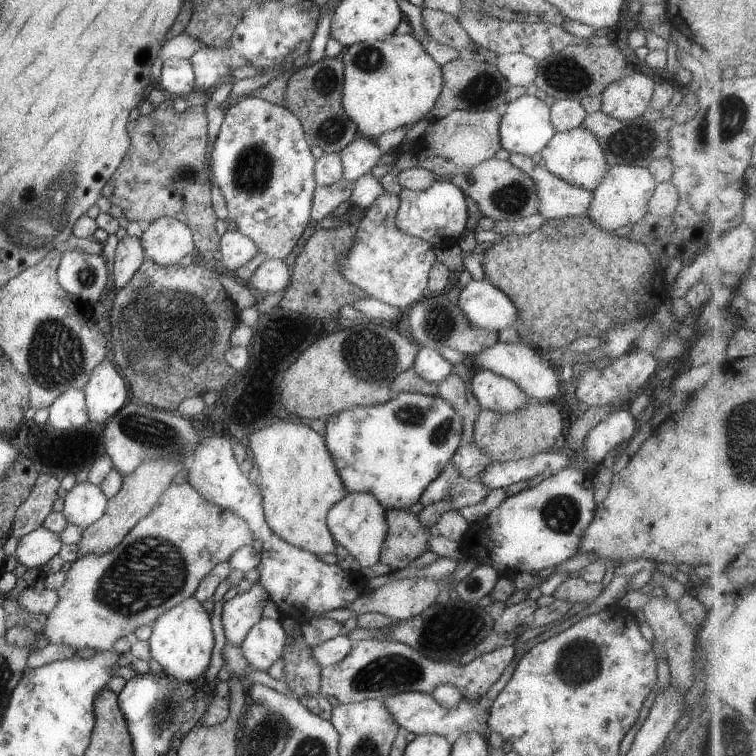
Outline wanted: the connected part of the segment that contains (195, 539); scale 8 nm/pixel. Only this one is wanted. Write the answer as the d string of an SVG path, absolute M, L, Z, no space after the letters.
M186 481L170 484L155 501L153 508L129 532L103 554L83 554L73 560L64 580L56 590L58 600L46 615L42 633L46 644L62 644L74 649L111 649L117 638L125 636L139 626L151 624L163 612L192 596L199 582L216 564L223 562L241 546L251 544L249 526L233 512L207 502Z

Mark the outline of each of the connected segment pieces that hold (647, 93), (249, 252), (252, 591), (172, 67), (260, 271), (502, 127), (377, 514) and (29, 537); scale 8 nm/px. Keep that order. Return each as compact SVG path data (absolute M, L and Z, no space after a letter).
M627 71L623 78L614 80L601 92L600 111L605 114L605 116L614 118L615 120L631 121L635 117L639 117L643 110L647 108L654 84L655 82L653 82L653 80L642 73Z
M237 230L225 231L220 236L218 250L221 253L219 265L231 274L257 254L257 246L253 244L253 240Z
M255 582L251 584L248 590L237 592L231 599L222 604L222 611L220 612L221 633L226 640L226 644L240 646L247 631L253 626L254 622L261 618L261 610L263 610L265 602L271 602L271 600L269 600L267 592L261 588L261 584Z
M169 58L162 63L158 79L161 88L171 98L185 98L195 86L194 72L188 59Z
M265 259L251 274L248 285L259 297L273 294L289 285L289 273L283 261Z
M539 93L525 94L507 103L501 109L498 126L500 148L507 150L509 153L517 153L527 157L539 152L556 133L551 126L549 116L550 107L543 102L543 98Z
M363 492L346 493L327 511L326 524L333 540L336 544L341 544L355 558L360 568L369 568L378 562L379 552L387 532L385 511L371 494Z
M38 526L17 541L13 558L25 568L40 568L61 548L60 536Z

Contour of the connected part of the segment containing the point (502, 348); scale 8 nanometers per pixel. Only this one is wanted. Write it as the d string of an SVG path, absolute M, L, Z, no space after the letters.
M496 341L493 346L485 348L477 356L473 356L468 364L475 364L481 370L490 370L501 377L513 380L527 398L535 401L551 402L559 388L557 384L560 380L552 360L523 344Z

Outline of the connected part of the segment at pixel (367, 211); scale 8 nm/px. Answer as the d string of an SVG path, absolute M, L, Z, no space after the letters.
M384 191L363 210L351 248L337 260L343 278L365 293L401 312L427 293L428 272L434 262L434 248L421 238L403 234L395 226L398 195Z

